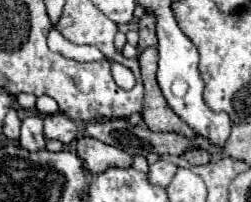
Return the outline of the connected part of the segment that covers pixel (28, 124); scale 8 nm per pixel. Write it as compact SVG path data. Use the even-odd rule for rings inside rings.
M29 116L21 122L21 138L19 146L25 150L43 150L45 148L45 136L43 136L43 116Z

